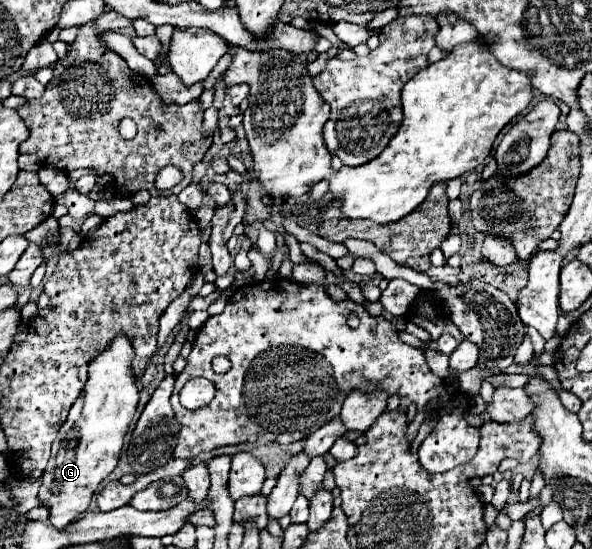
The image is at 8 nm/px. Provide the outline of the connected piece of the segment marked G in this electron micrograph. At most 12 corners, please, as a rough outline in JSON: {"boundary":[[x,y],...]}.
{"boundary":[[119,333],[89,363],[39,497],[53,527],[115,469],[139,389]]}

